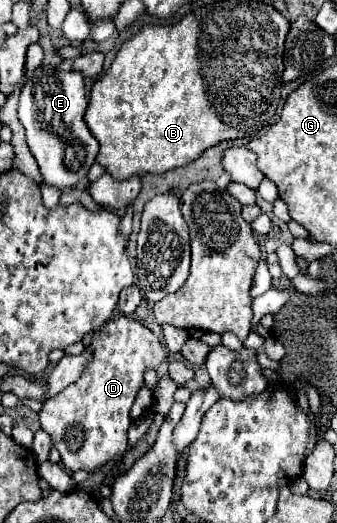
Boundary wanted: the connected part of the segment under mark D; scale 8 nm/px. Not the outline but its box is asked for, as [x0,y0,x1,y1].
[39,314,165,472]

